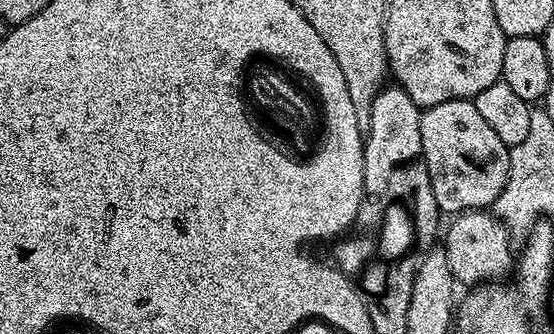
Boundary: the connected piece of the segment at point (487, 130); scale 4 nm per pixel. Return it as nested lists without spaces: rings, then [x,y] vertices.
[[[462,99],[460,101],[444,101],[438,105],[432,105],[430,109],[424,110],[421,115],[421,122],[419,123],[419,131],[421,132],[421,142],[423,143],[422,157],[425,159],[425,166],[429,172],[431,179],[431,191],[435,195],[435,203],[438,210],[442,214],[456,215],[458,213],[468,213],[471,209],[488,210],[497,200],[503,191],[503,187],[509,178],[509,151],[510,146],[503,143],[503,139],[499,139],[499,135],[495,135],[495,131],[491,131],[491,127],[483,119],[483,115],[479,115],[479,111],[475,108],[472,100]]]

